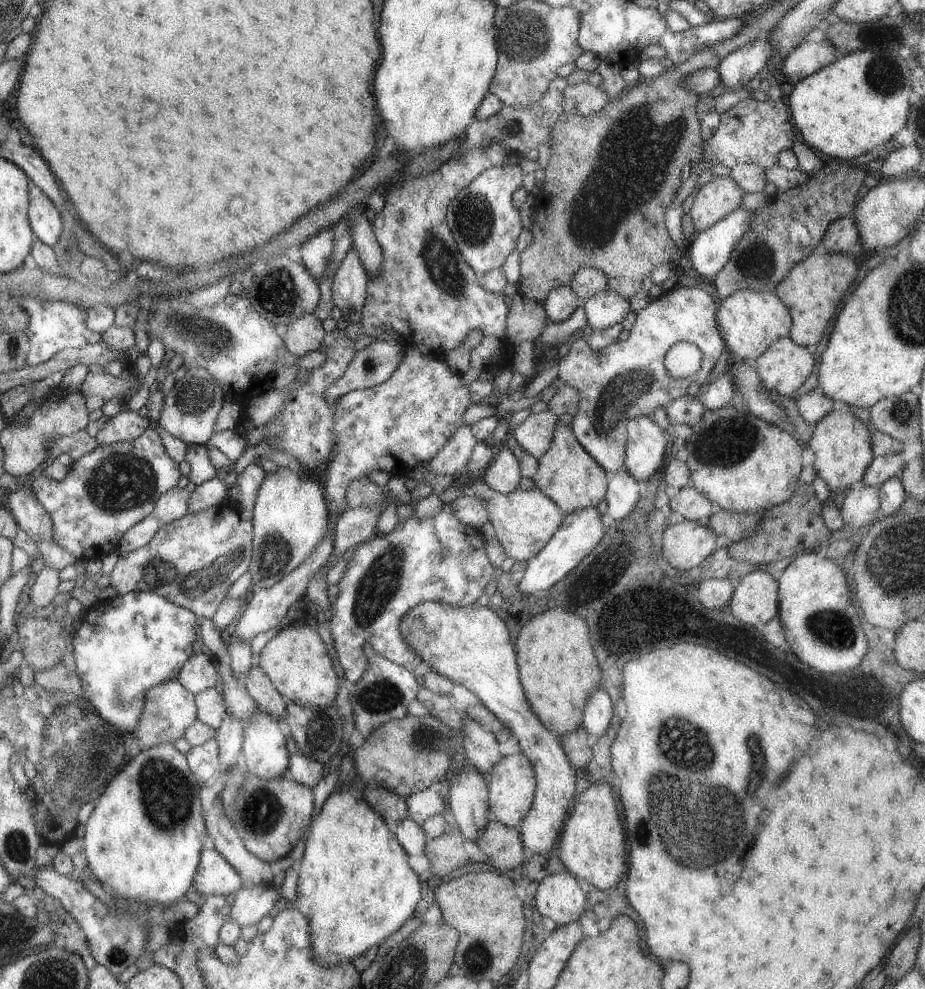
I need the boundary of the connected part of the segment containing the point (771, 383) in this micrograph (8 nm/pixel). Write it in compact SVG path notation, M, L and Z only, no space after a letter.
M788 335L772 342L766 352L751 363L764 390L789 397L806 382L816 366L812 349L799 345Z

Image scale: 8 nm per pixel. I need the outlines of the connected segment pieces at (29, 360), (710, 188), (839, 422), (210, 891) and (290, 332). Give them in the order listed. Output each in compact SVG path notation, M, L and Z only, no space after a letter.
M20 297L16 299L28 315L29 321L24 330L29 340L24 367L34 367L50 360L63 349L80 350L82 347L97 343L101 340L98 333L92 332L86 322L87 312L72 303L64 301L49 301L38 297Z
M730 175L714 176L708 183L703 184L689 212L696 232L711 227L729 212L740 207L744 193Z
M848 406L834 407L813 427L808 446L814 451L816 474L826 484L839 492L848 491L852 485L861 482L868 465L875 457L872 452L871 433L863 421L852 413Z
M216 849L201 852L193 885L205 898L226 896L242 888L239 872Z
M313 313L303 314L286 326L287 334L283 343L292 355L306 356L321 348L326 332L323 321Z

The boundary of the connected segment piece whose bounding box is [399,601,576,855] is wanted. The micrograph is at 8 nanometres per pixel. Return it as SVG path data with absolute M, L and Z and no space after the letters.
M426 601L417 604L404 614L399 627L404 642L416 653L419 652L421 661L428 664L431 671L435 670L442 676L453 680L454 683L462 684L464 688L474 692L482 705L496 718L499 718L500 722L509 728L512 735L517 736L523 753L532 763L537 782L532 806L518 826L523 846L532 850L536 855L551 851L553 845L556 845L560 838L565 819L575 805L576 770L567 759L561 745L561 739L551 733L530 708L520 682L515 645L511 642L511 636L504 621L491 608L483 607L477 602L468 606L457 607Z

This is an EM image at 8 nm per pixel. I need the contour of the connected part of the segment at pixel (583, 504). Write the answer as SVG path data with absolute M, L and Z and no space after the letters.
M558 422L548 450L538 459L539 465L533 476L535 488L541 490L565 514L596 507L605 498L608 482L606 471L582 448L568 425Z

